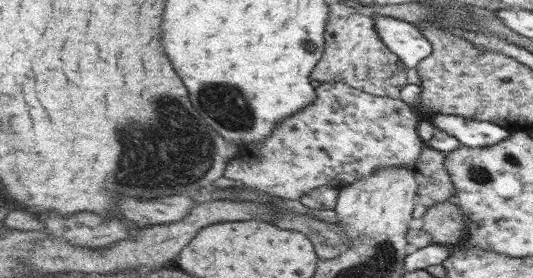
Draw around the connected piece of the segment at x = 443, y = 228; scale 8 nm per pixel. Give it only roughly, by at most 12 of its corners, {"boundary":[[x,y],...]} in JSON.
{"boundary":[[452,200],[435,202],[422,215],[432,242],[455,247],[467,236]]}

